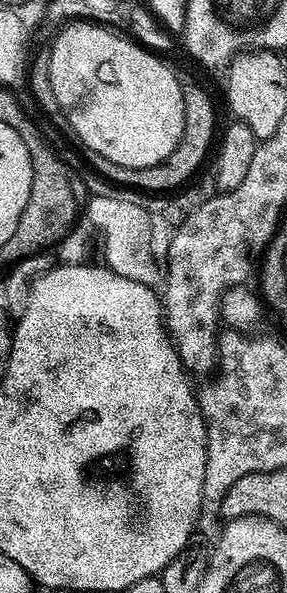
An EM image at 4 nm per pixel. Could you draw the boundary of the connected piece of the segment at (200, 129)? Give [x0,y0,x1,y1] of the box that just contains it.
[84,84,216,194]

